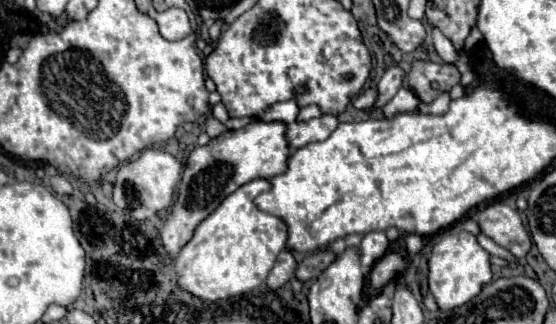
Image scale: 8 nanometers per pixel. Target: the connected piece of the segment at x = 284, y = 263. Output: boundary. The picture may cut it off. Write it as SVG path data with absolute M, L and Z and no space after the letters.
M282 250L282 252L278 254L278 260L276 260L274 268L272 268L270 274L268 274L266 284L268 284L270 288L280 288L280 286L284 286L284 284L294 276L294 270L296 270L296 260L294 260L292 252L290 252L290 250Z

